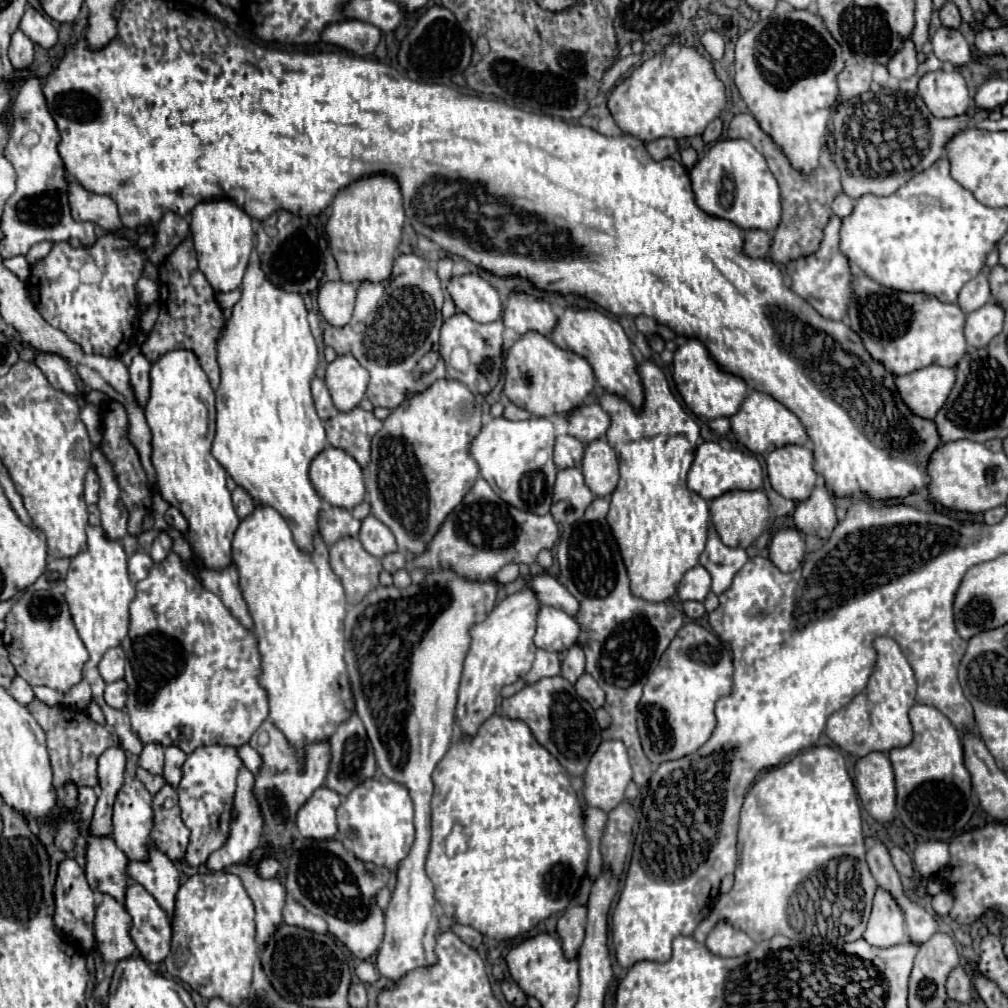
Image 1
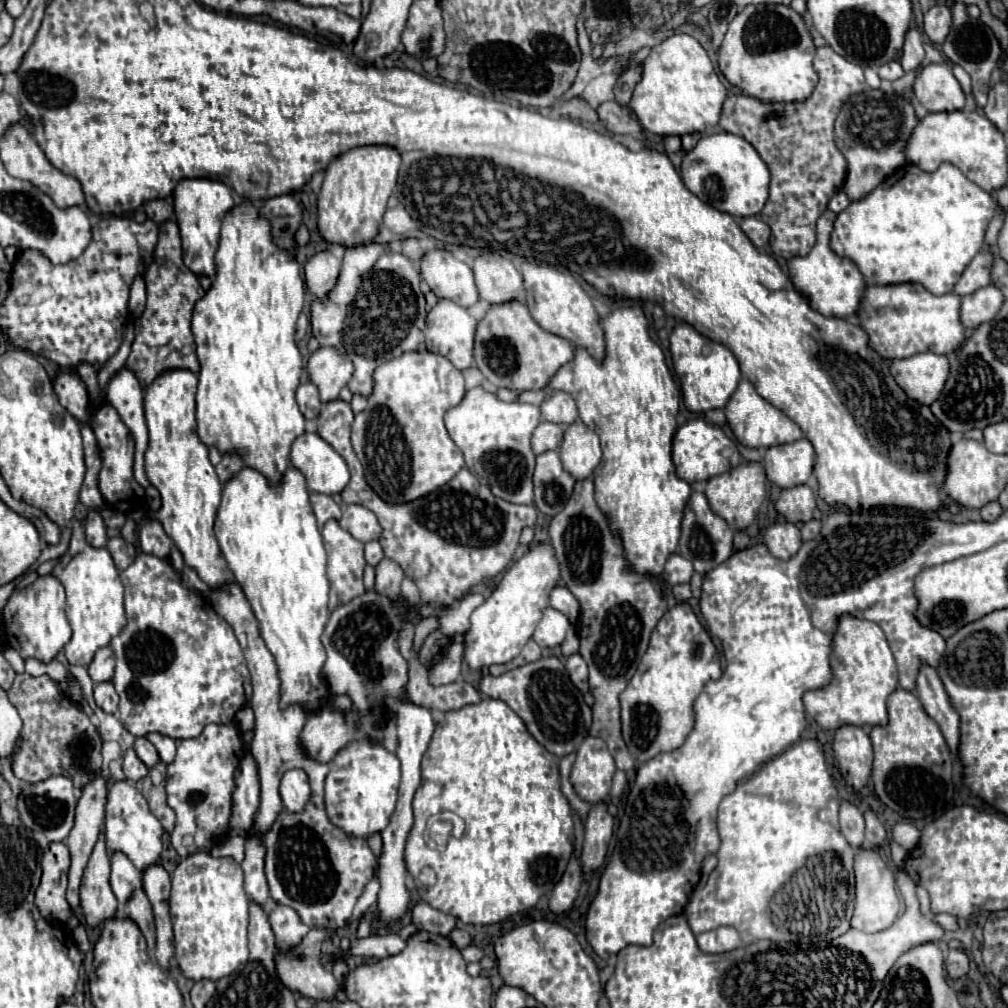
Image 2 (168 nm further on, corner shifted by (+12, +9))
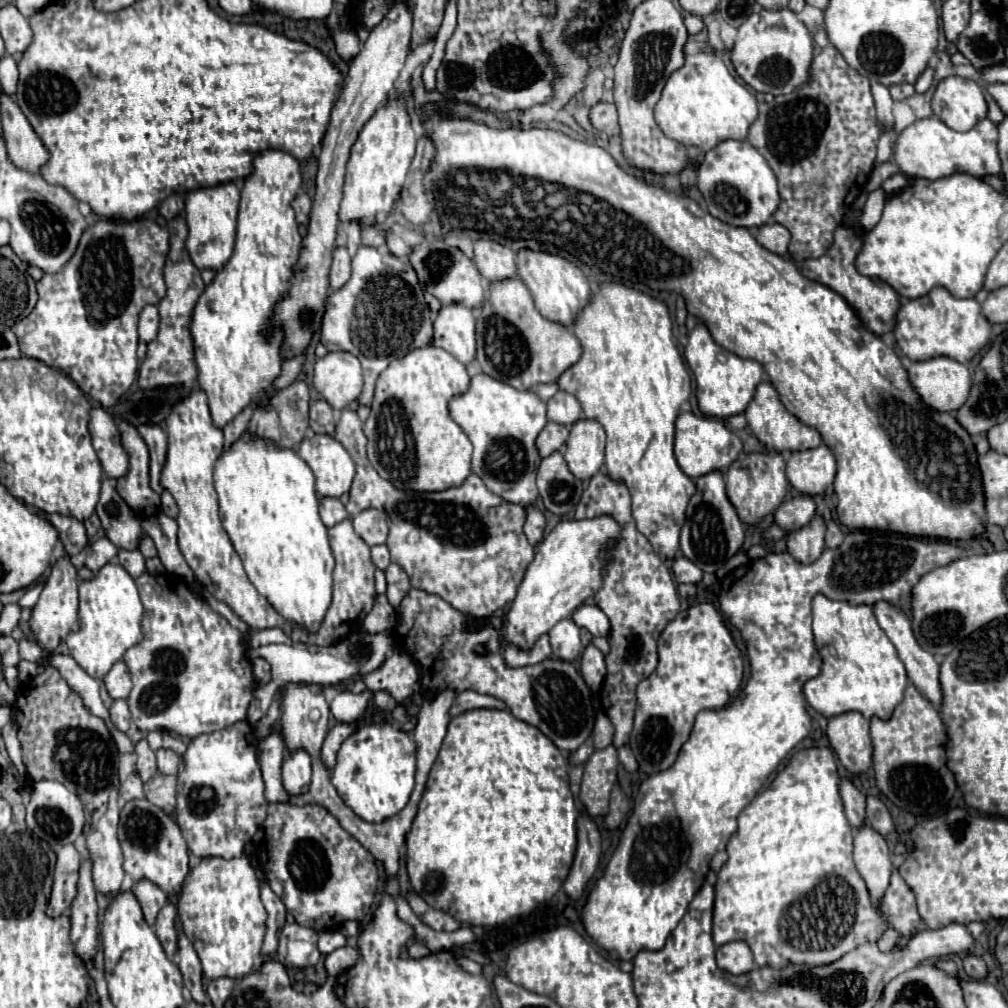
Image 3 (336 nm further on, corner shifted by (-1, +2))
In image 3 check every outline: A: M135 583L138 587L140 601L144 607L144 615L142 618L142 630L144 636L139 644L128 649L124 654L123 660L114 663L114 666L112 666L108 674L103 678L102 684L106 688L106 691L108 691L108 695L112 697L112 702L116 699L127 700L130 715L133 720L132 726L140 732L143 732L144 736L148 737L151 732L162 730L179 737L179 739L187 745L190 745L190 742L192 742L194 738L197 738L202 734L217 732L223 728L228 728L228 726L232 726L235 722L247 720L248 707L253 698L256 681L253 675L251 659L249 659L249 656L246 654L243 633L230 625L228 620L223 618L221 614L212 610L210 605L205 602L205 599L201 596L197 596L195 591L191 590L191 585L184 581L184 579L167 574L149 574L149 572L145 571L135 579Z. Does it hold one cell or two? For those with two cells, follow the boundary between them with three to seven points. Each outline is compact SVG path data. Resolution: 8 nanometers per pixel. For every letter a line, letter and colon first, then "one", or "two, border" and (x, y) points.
A: two, border (122, 661), (129, 671), (131, 682), (131, 689), (127, 699)

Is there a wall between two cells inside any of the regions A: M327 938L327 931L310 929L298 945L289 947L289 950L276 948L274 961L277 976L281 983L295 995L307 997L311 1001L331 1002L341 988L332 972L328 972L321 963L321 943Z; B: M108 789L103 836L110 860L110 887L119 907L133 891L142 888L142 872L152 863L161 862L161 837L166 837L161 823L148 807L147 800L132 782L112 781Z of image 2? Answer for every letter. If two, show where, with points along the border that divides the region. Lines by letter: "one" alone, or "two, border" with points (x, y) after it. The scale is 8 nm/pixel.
A: one
B: two, border (108, 851), (120, 850), (142, 871)

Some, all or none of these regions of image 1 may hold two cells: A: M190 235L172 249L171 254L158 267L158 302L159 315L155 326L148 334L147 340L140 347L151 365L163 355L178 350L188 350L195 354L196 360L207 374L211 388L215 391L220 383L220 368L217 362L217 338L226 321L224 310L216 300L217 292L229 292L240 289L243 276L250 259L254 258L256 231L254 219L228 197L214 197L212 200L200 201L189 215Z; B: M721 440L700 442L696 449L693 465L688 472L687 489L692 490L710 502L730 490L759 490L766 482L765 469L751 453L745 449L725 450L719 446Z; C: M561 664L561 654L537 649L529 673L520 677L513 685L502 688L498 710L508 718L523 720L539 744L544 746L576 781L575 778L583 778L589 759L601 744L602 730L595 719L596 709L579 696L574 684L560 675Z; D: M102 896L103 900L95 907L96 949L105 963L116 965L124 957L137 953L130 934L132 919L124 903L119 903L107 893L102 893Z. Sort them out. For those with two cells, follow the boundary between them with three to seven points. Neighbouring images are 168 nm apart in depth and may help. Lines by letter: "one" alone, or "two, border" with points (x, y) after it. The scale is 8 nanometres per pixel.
A: two, border (190, 235), (197, 258), (197, 267), (216, 292)
B: one
C: two, border (559, 675), (541, 677), (532, 683), (524, 684), (516, 692), (501, 697)
D: one

